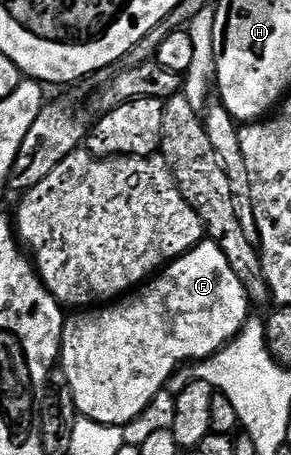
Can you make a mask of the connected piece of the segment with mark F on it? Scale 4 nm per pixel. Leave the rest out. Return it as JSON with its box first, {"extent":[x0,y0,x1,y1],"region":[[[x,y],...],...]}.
{"extent":[60,239,252,426],"region":[[[203,239],[199,245],[189,249],[184,255],[180,255],[176,260],[170,262],[161,271],[154,274],[137,289],[125,294],[121,299],[107,304],[105,307],[94,307],[89,311],[78,311],[73,315],[67,316],[62,327],[62,348],[60,350],[60,367],[66,376],[68,387],[74,396],[74,405],[77,407],[81,416],[92,419],[96,423],[105,425],[124,426],[136,419],[138,415],[156,398],[158,392],[167,388],[170,384],[170,376],[179,372],[183,368],[185,361],[193,362],[195,359],[211,357],[213,353],[219,353],[232,338],[237,337],[241,329],[246,325],[251,316],[252,306],[248,295],[244,291],[244,283],[236,279],[236,271],[232,271],[228,259],[224,259],[224,251],[216,247],[216,243],[209,239]]]}

